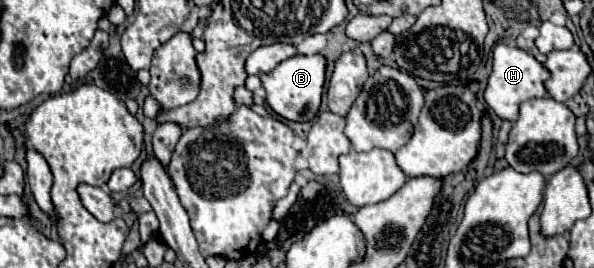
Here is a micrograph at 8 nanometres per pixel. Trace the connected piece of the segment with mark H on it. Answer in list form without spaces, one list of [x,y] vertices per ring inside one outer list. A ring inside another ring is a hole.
[[[498,43],[494,47],[494,61],[492,61],[492,73],[488,77],[488,87],[484,91],[484,99],[490,105],[490,109],[500,117],[508,121],[518,119],[518,107],[520,103],[534,99],[534,97],[546,97],[544,81],[550,77],[550,73],[544,69],[542,63],[538,63],[530,53],[518,49],[518,47],[508,47],[504,43]]]

